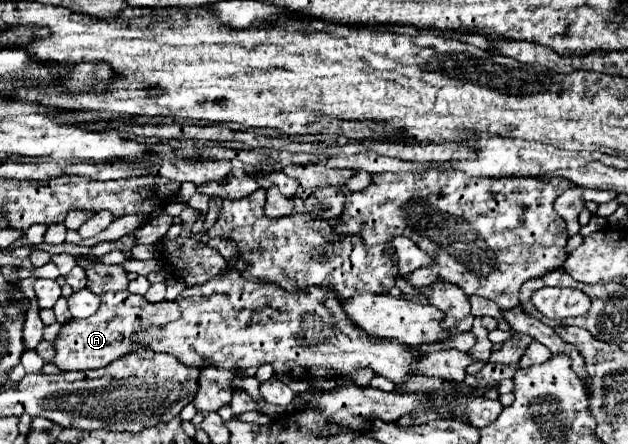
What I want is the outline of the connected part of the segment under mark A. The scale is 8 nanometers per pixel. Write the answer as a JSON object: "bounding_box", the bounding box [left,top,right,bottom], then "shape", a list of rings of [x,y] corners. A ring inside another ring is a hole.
{"bounding_box":[53,291,181,371],"shape":[[[129,291],[105,293],[101,295],[101,307],[87,319],[71,319],[63,325],[61,335],[53,341],[55,345],[55,365],[65,371],[81,371],[81,369],[99,369],[109,365],[111,361],[127,355],[133,347],[133,333],[149,327],[149,325],[165,325],[181,317],[179,305],[175,301],[149,303],[141,295],[133,295]]]}

